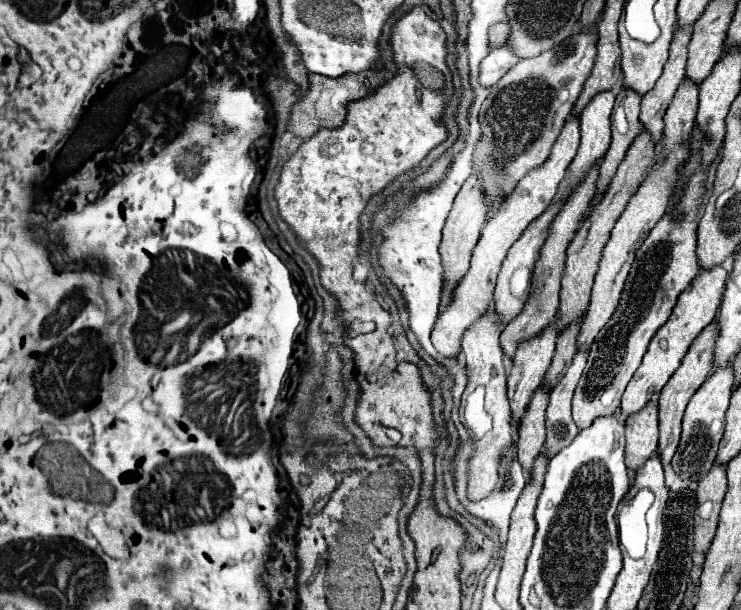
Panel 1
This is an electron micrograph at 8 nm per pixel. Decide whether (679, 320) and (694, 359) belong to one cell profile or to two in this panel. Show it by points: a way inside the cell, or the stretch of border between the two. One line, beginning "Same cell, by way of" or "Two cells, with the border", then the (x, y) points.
Two cells, with the border (658, 401), (661, 390), (681, 365), (681, 360), (685, 357), (691, 342), (701, 333), (701, 330), (705, 329), (705, 326), (708, 326), (716, 319)

